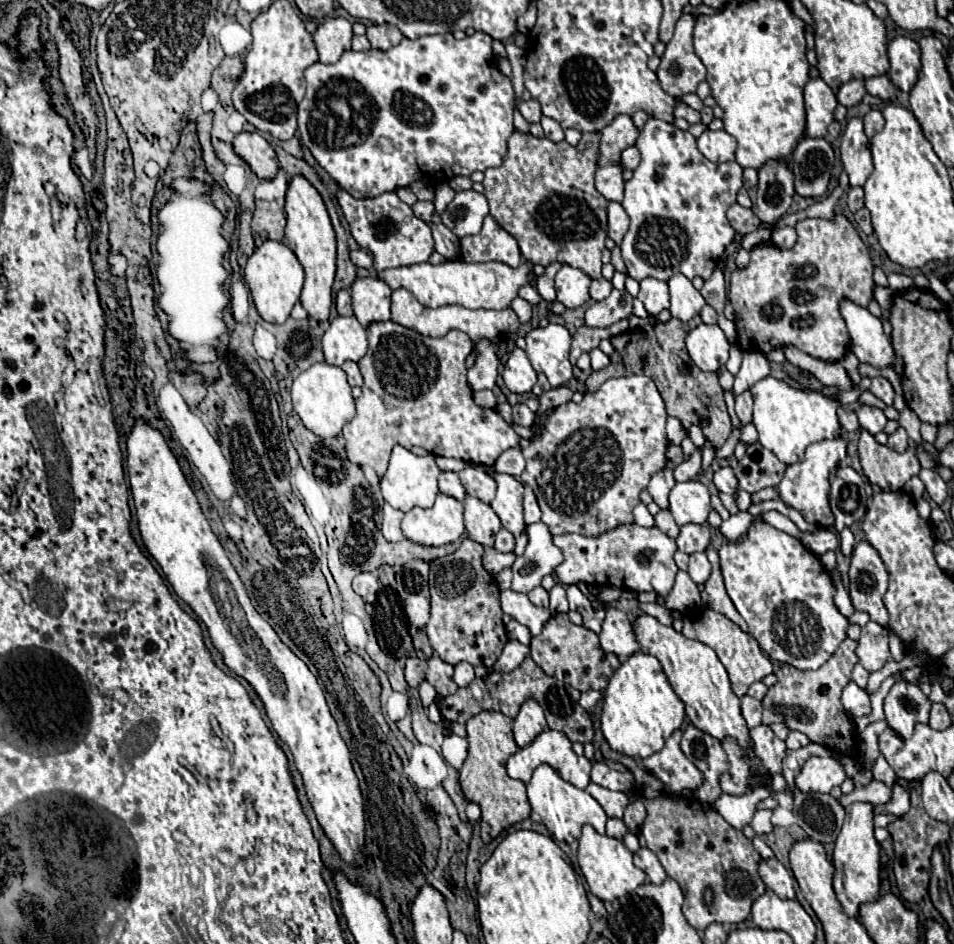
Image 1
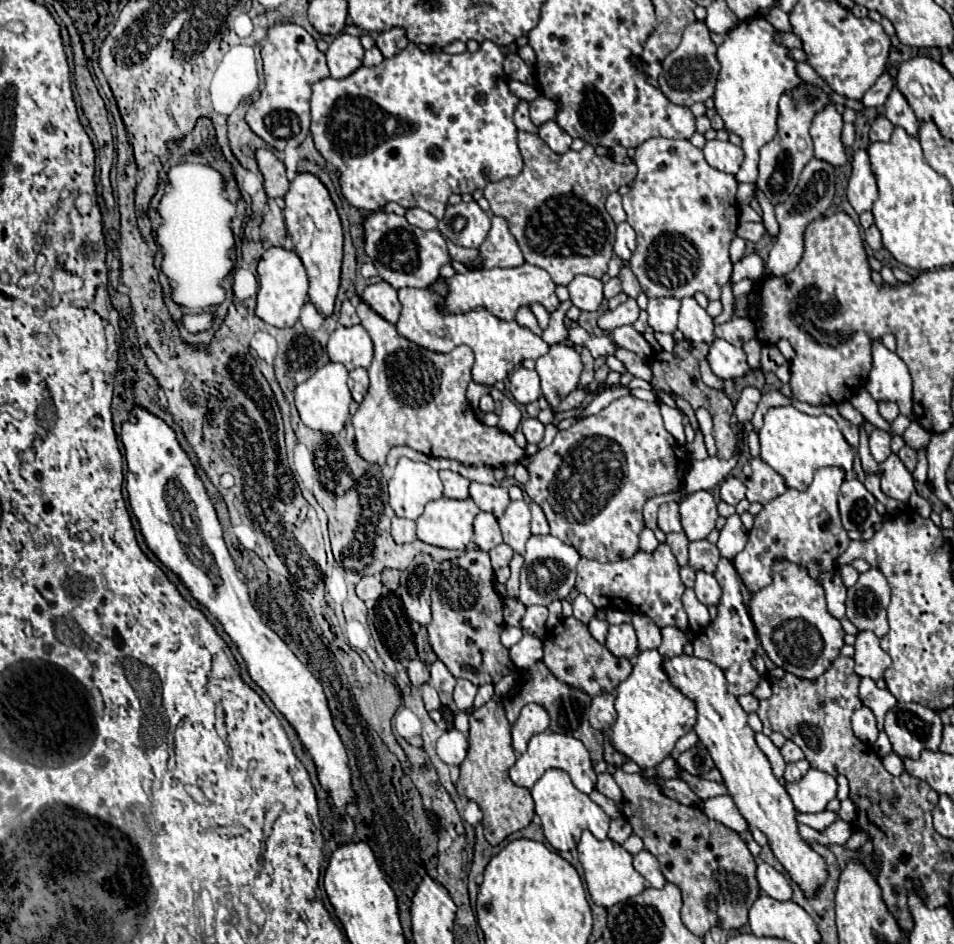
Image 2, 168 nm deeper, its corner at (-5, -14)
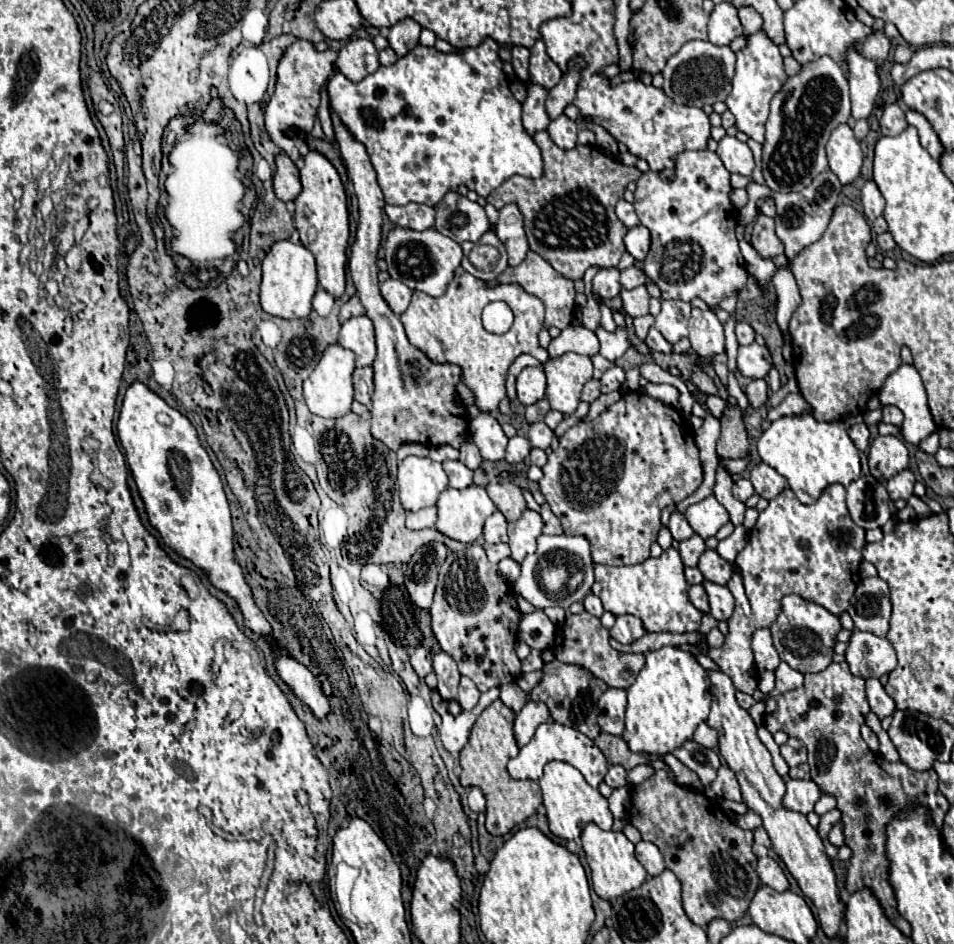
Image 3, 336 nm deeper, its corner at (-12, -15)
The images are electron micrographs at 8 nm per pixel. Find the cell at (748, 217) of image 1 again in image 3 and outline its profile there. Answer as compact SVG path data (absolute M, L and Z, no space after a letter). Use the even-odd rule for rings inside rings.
M763 213L757 215L757 219L753 221L751 245L765 259L773 259L783 253L783 243L775 235L775 221L771 217L765 217Z

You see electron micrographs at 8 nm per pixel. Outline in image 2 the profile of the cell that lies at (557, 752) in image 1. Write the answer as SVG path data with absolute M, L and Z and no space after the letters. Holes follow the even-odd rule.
M554 732L536 734L528 742L528 750L524 754L520 754L516 764L510 768L510 778L516 786L530 790L536 784L536 780L550 768L558 768L558 770L568 772L574 786L584 794L590 794L596 786L596 772L592 768L592 760L590 760L590 754L584 748L584 744L580 740L576 740L574 736L564 736L564 734L554 734Z

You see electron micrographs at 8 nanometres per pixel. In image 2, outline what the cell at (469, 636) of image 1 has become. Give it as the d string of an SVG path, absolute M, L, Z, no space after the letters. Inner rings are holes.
M468 548L460 558L442 562L432 576L432 622L428 626L432 650L454 678L466 678L476 686L498 682L514 666L500 644L502 598L494 592L492 578L488 552L478 548Z

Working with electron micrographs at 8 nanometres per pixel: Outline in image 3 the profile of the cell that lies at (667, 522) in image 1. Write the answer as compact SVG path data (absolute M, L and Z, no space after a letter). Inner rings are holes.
M693 535L691 539L679 543L679 553L681 553L681 559L687 567L697 567L703 551L705 551L705 541L699 535Z

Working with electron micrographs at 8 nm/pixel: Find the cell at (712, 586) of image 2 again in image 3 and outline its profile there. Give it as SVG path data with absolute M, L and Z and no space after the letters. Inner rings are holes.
M705 581L703 587L709 595L709 613L717 621L727 621L731 617L733 605L735 605L731 591L725 585L717 585L717 583L711 583L711 581Z

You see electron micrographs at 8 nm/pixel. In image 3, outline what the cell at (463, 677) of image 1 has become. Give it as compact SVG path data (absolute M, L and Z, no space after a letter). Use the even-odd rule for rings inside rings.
M461 677L461 685L459 685L459 697L457 697L457 701L459 701L459 705L463 707L463 709L473 709L475 705L477 705L477 701L479 701L479 689L477 689L477 685L469 679L469 677Z

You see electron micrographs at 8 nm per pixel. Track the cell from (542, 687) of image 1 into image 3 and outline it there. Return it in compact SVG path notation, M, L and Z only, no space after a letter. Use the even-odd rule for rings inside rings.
M557 659L551 661L551 663L545 663L543 673L545 673L545 677L529 693L529 699L543 701L549 707L551 717L557 723L573 727L573 729L585 733L589 739L595 739L599 735L595 703L599 701L599 697L603 693L603 681L595 679L595 675L591 675L591 671L587 671L585 667L579 667L579 665L573 665L573 663L561 663Z

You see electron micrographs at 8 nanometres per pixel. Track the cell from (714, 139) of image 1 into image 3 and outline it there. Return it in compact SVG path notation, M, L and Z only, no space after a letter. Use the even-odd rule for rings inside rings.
M727 135L719 141L717 155L721 157L721 161L729 173L739 173L739 175L751 177L755 161L753 161L753 153L747 147L747 143L739 141L737 137Z

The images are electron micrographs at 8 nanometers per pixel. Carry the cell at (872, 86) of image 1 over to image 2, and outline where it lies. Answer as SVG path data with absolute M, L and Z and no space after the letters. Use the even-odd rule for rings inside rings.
M892 86L888 100L884 104L884 116L894 124L894 126L902 126L910 136L918 134L918 118L914 116L910 104L906 102L906 98L900 94L900 90L896 86Z

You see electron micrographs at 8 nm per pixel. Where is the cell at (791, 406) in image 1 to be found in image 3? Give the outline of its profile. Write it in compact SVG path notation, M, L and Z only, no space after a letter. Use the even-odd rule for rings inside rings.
M811 415L781 417L773 421L771 427L759 437L757 451L763 463L773 467L787 479L797 499L805 505L815 503L829 485L841 483L843 487L847 487L861 475L859 449L849 439L841 421L825 423L815 421Z

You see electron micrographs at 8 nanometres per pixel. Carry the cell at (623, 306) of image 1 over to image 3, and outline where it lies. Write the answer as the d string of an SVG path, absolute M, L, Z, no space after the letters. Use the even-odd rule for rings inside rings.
M635 287L631 291L623 289L621 291L621 299L623 299L623 307L631 317L641 317L649 313L649 293L647 287Z

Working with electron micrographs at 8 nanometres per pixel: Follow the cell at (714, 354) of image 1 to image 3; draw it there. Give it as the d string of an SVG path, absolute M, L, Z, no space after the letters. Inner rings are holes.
M751 343L747 347L739 347L737 369L741 371L741 375L749 379L767 377L771 365L773 365L773 359L771 359L771 351L767 345Z

